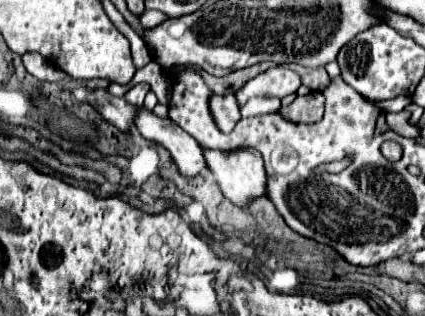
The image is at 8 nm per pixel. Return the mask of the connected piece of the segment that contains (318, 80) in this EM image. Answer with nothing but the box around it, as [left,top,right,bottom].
[292,64,330,92]

